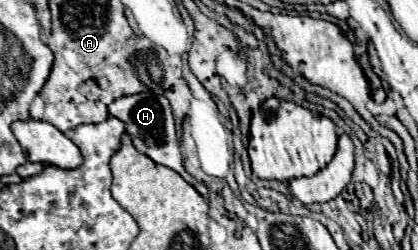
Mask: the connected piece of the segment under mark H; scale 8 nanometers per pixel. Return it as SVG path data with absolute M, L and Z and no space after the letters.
M143 92L143 94L133 94L133 96L123 96L117 98L111 106L109 106L109 114L123 120L125 122L125 130L133 140L133 146L149 156L155 164L167 166L171 170L175 170L177 174L183 176L185 182L189 182L203 198L209 198L209 190L205 184L199 184L191 174L185 172L183 168L183 156L181 156L181 148L179 148L179 140L175 136L175 126L173 126L173 116L169 110L169 102L163 96L155 96L151 92Z

